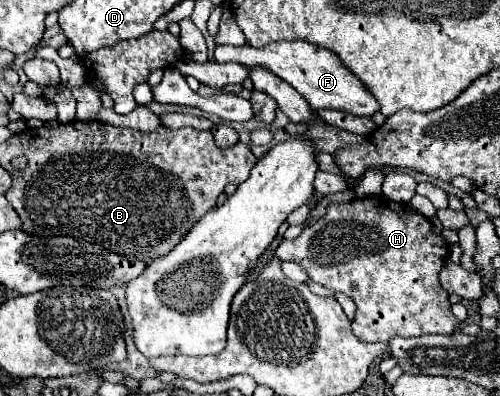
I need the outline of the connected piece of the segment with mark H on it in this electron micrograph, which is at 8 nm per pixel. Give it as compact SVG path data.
M386 196L358 198L352 202L332 202L326 214L314 224L306 226L298 238L284 240L276 256L286 262L300 264L310 280L350 296L356 304L356 318L352 330L362 342L388 342L396 336L410 338L422 334L450 334L460 328L460 320L452 314L448 294L440 288L438 274L444 260L448 260L448 242L442 234L432 230L432 222L416 212L410 204L396 204Z

